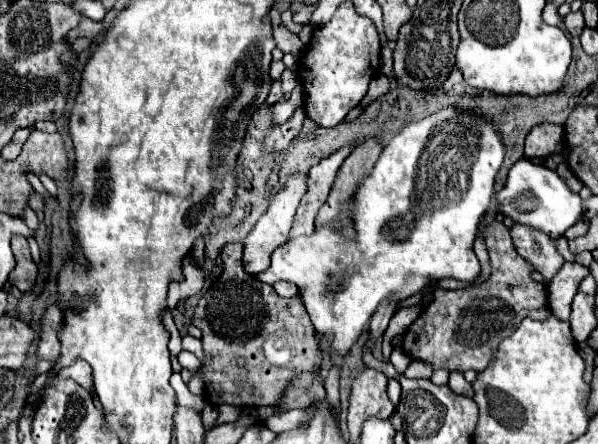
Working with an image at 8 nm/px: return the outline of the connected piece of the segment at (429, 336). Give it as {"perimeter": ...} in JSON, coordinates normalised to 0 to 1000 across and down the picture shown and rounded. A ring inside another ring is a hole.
{"perimeter":[[[824,495],[801,514],[798,527],[811,541],[818,568],[821,626],[771,653],[731,649],[724,676],[704,698],[701,716],[674,752],[674,793],[691,811],[721,820],[727,833],[744,829],[751,838],[804,838],[821,815],[834,766],[855,757],[878,712],[891,721],[911,721],[921,707],[911,644],[888,631],[885,617],[891,599],[865,572],[841,500]]]}

